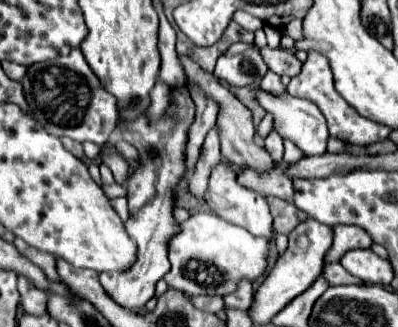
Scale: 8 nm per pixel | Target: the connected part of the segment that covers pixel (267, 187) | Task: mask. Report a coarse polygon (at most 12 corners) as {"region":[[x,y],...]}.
{"region":[[286,162],[272,172],[248,170],[238,180],[262,196],[294,198],[294,186],[286,178]]}

